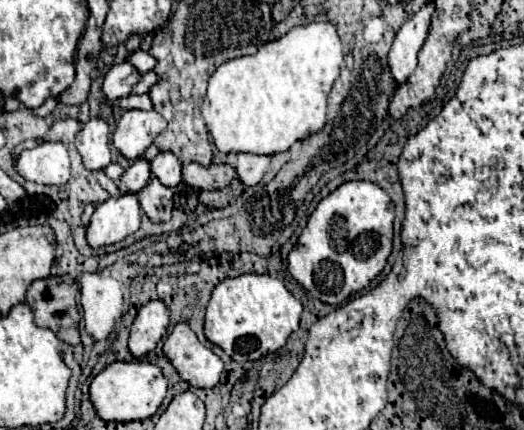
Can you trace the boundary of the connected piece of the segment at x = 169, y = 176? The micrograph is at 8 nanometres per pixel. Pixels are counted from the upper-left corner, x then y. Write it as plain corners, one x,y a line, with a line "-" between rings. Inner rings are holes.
159,152
155,160
151,160
151,172
165,186
177,186
181,182
181,162
173,152

